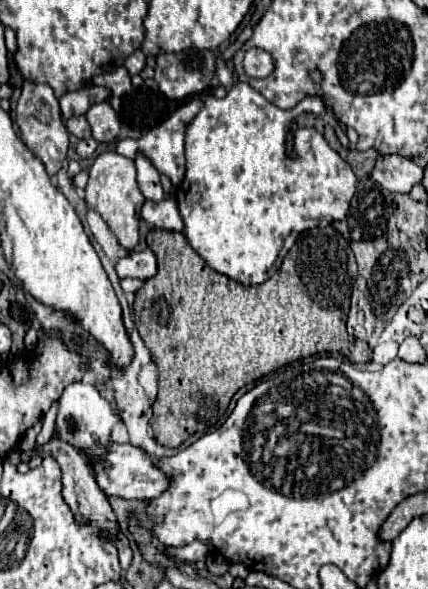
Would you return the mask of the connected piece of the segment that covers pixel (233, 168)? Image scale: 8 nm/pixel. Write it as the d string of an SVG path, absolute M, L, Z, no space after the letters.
M236 83L236 85L228 91L228 95L226 95L224 99L216 99L214 95L206 95L202 109L198 111L198 115L194 117L194 121L188 125L188 131L186 131L186 177L184 177L184 181L182 181L182 183L178 185L178 189L176 189L178 209L180 209L182 219L186 219L186 231L184 231L184 235L188 237L188 243L194 247L194 251L196 251L198 255L202 255L202 257L206 259L206 263L208 263L212 269L216 269L218 273L222 273L222 275L226 275L226 277L230 277L232 281L238 281L238 283L242 283L242 285L260 285L260 283L264 283L264 281L274 273L274 271L268 271L268 269L274 267L276 257L278 257L278 253L280 253L280 249L282 249L282 245L284 245L284 239L290 235L290 231L292 231L292 227L294 227L294 221L296 221L298 217L310 217L310 219L316 219L316 221L320 221L320 219L326 219L326 221L340 221L342 217L346 217L350 199L352 199L354 193L356 193L356 181L358 181L358 179L356 179L352 167L328 145L328 141L324 139L324 135L318 133L316 129L298 127L298 129L292 133L292 145L294 145L296 157L286 155L286 141L288 141L288 135L290 135L290 125L292 125L292 121L294 121L300 113L314 113L314 115L326 119L326 121L332 125L332 129L336 131L340 143L342 143L342 145L348 145L348 137L346 137L346 133L342 131L338 119L326 115L326 107L324 107L324 103L322 103L320 97L306 97L306 99L302 99L296 107L284 111L284 109L278 109L278 107L274 107L272 103L268 103L268 101L266 101L256 89L252 89L248 83Z

